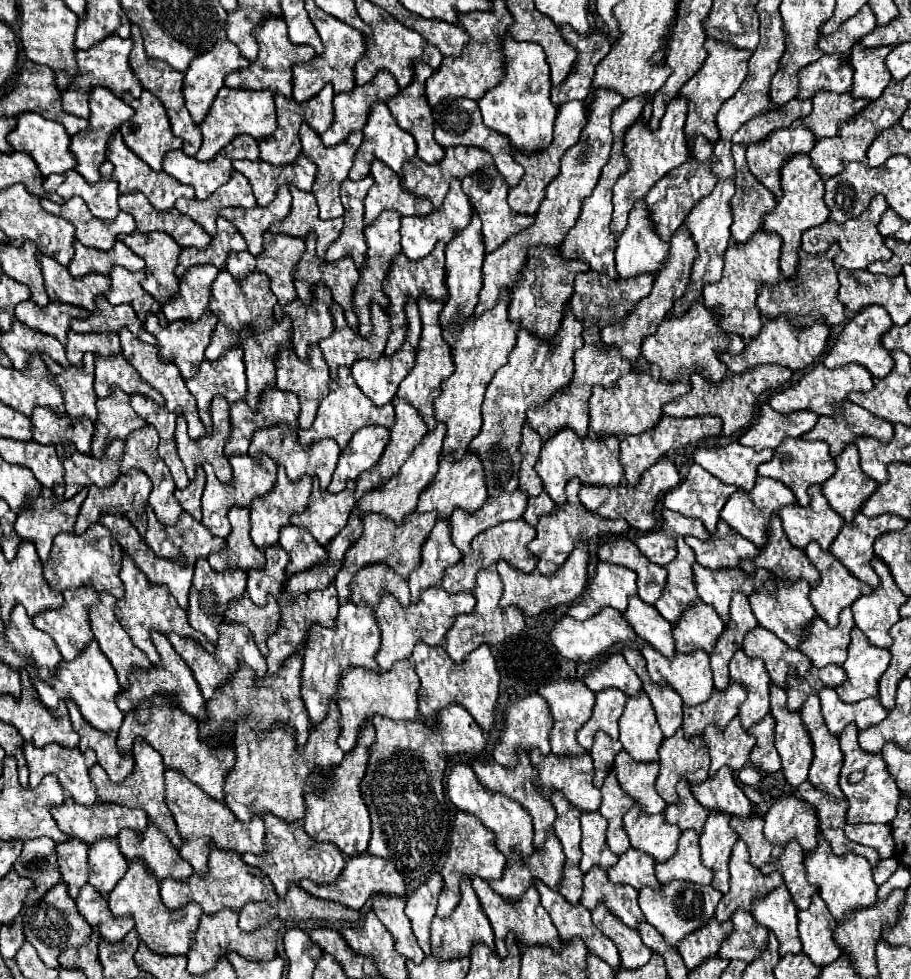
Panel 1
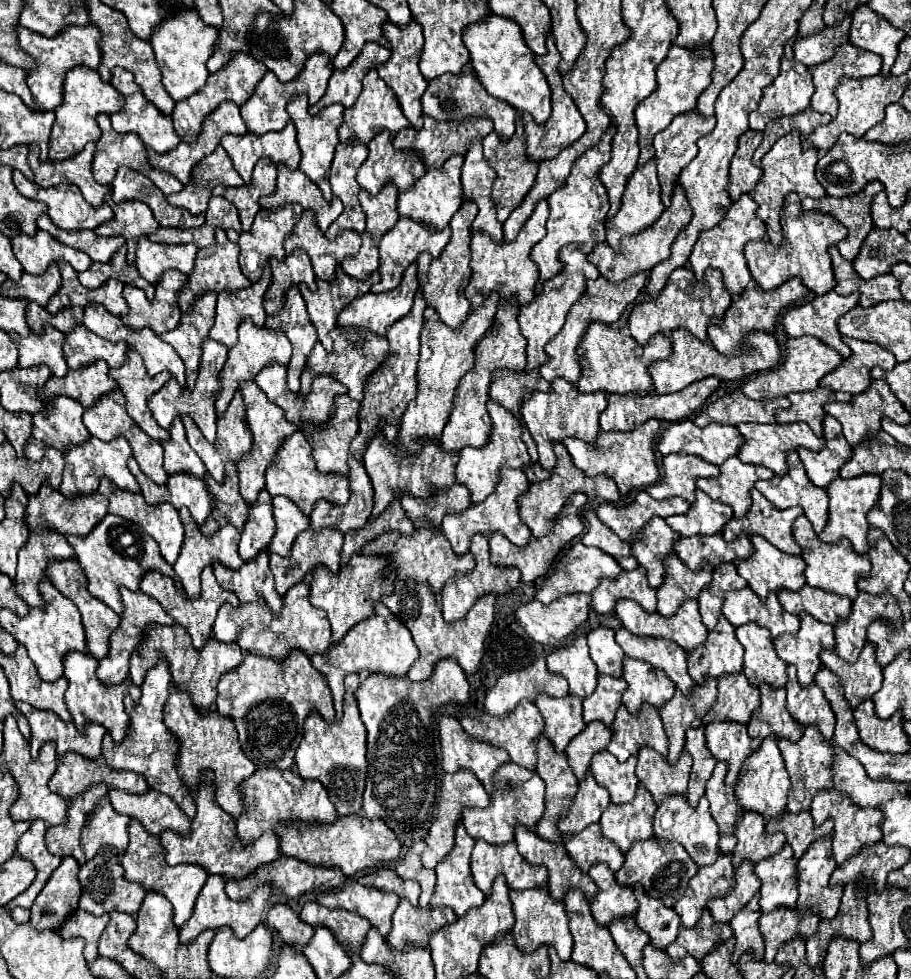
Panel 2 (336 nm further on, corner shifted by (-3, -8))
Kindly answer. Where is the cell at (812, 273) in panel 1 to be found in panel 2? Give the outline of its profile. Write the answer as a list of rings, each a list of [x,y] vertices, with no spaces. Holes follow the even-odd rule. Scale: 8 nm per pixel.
[[[795,192],[787,194],[783,210],[781,210],[781,226],[783,226],[783,240],[779,246],[773,246],[769,238],[763,240],[751,240],[745,244],[745,260],[751,270],[753,280],[763,288],[763,290],[775,290],[781,286],[785,280],[801,276],[803,284],[813,290],[815,294],[825,294],[833,290],[835,286],[835,276],[831,268],[831,258],[827,248],[831,244],[837,244],[839,240],[845,238],[847,230],[841,222],[833,220],[829,214],[823,212],[803,212],[799,196]]]

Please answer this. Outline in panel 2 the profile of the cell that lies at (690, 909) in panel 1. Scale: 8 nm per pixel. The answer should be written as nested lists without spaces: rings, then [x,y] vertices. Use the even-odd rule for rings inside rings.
[[[653,836],[647,840],[633,842],[629,852],[625,854],[623,866],[615,872],[615,878],[619,884],[625,884],[625,886],[633,886],[633,884],[641,882],[649,896],[653,896],[653,898],[665,902],[665,906],[673,908],[677,898],[681,898],[681,894],[685,892],[685,886],[693,874],[697,874],[697,864],[691,860],[691,856],[687,854],[687,850],[681,844],[671,842],[671,840],[659,840]]]

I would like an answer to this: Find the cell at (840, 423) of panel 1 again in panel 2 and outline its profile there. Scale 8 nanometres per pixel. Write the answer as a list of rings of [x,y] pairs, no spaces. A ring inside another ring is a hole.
[[[815,388],[811,392],[791,392],[787,394],[787,398],[791,400],[791,406],[787,410],[777,410],[775,418],[777,422],[785,424],[785,422],[807,422],[811,426],[811,430],[823,438],[823,418],[825,418],[825,410],[823,404],[837,400],[837,402],[849,402],[851,394],[845,392],[833,392],[829,388]]]

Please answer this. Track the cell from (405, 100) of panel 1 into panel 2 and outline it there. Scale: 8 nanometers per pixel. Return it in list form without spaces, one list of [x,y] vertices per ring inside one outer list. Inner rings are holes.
[[[411,20],[407,26],[399,28],[397,24],[393,22],[385,22],[383,24],[383,36],[387,38],[387,42],[391,44],[391,56],[389,56],[389,62],[383,62],[377,72],[379,72],[379,78],[385,80],[385,84],[389,84],[389,88],[395,90],[397,98],[399,98],[399,104],[403,108],[403,114],[407,116],[407,120],[411,122],[411,126],[415,130],[421,128],[421,116],[423,116],[423,108],[421,108],[421,94],[425,92],[425,86],[429,84],[421,70],[419,70],[419,58],[421,58],[421,52],[423,52],[423,32],[421,32],[421,24]]]

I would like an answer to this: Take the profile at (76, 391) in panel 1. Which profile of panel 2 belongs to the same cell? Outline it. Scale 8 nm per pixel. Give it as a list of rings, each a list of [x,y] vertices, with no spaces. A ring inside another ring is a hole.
[[[45,326],[41,334],[37,332],[29,332],[29,336],[21,338],[13,332],[9,332],[11,340],[17,344],[19,350],[19,368],[29,368],[29,366],[37,366],[37,364],[47,364],[49,370],[53,372],[53,376],[65,376],[67,374],[67,364],[65,358],[61,354],[61,346],[63,346],[63,332],[59,332],[53,326]]]

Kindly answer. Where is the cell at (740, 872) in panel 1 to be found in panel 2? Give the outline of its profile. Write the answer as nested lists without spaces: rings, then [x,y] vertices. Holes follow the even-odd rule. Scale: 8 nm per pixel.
[[[743,812],[741,820],[735,824],[733,834],[737,836],[737,846],[733,850],[733,862],[741,862],[741,858],[749,858],[753,864],[769,854],[777,854],[785,844],[785,834],[775,832],[767,834],[765,818],[757,812]]]

